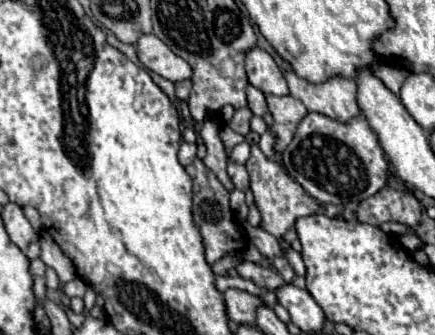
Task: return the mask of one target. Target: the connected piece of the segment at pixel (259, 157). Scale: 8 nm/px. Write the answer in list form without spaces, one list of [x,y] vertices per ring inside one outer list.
[[[253,146],[251,148],[251,156],[245,164],[249,176],[251,176],[251,192],[255,196],[255,204],[261,212],[261,228],[267,230],[269,234],[273,234],[275,238],[281,240],[281,244],[287,248],[289,244],[283,242],[283,234],[293,228],[295,220],[301,218],[301,216],[309,216],[309,214],[315,214],[317,208],[319,208],[319,202],[315,198],[311,198],[291,176],[285,174],[285,170],[281,168],[279,162],[273,162],[269,160],[261,150],[259,146]]]

